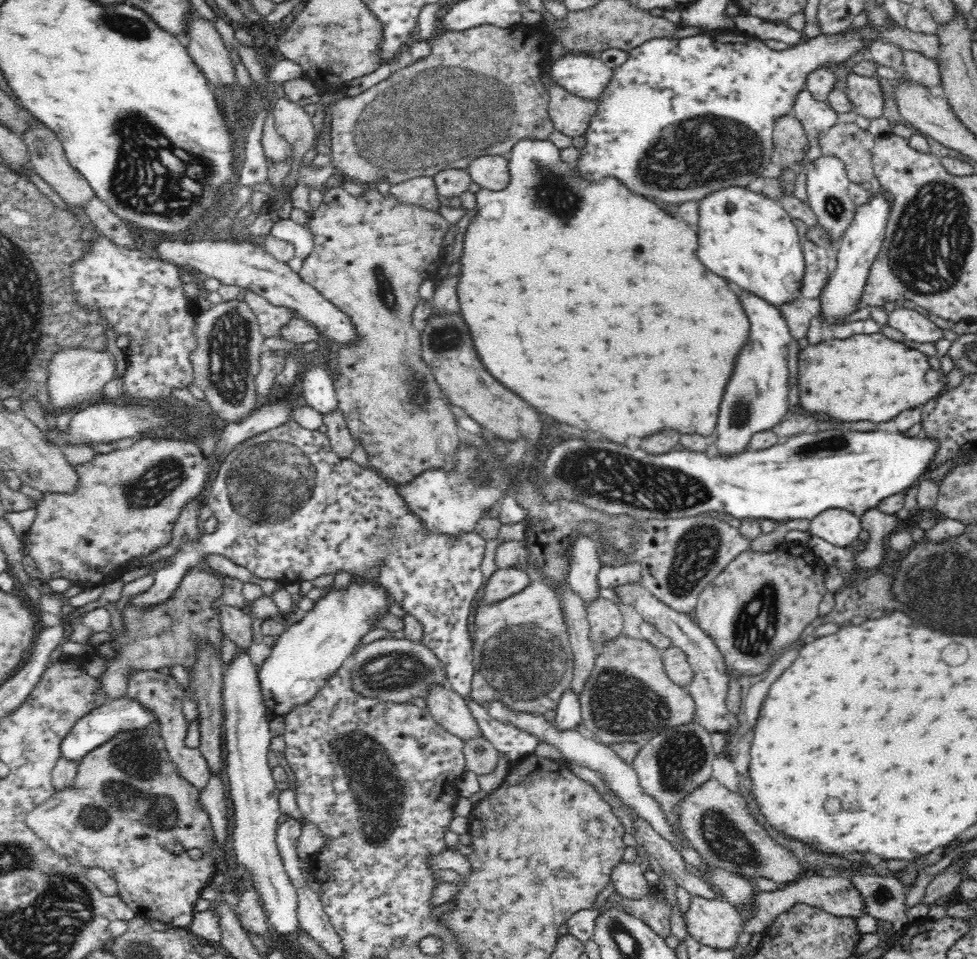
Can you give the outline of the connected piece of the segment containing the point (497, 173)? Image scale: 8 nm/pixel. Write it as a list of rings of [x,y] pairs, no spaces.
[[[488,154],[474,156],[467,164],[471,182],[482,189],[502,190],[508,182],[507,157]]]

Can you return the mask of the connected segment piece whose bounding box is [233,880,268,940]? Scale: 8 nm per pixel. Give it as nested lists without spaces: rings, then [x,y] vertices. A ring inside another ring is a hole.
[[[245,880],[246,891],[240,896],[238,904],[234,904],[233,909],[238,917],[240,926],[245,932],[250,932],[254,936],[258,936],[260,940],[266,940],[268,934],[267,918],[265,912],[261,908],[259,898],[255,890],[251,888],[248,881]]]

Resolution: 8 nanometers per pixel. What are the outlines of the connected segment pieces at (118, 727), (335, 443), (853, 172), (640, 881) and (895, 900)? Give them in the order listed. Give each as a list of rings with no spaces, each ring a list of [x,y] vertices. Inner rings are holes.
[[[125,696],[105,702],[102,706],[88,711],[75,725],[64,735],[59,744],[59,755],[70,762],[78,763],[79,760],[103,745],[112,735],[124,729],[138,730],[140,727],[155,727],[157,720],[154,715],[146,712],[135,700]]]
[[[336,407],[330,409],[322,415],[324,424],[323,431],[326,432],[330,439],[332,449],[334,449],[340,457],[352,457],[354,448],[356,448],[355,438],[349,431],[346,424],[344,413]]]
[[[837,122],[819,136],[819,144],[822,154],[836,155],[842,159],[851,182],[862,184],[870,182],[874,176],[871,150],[875,137],[854,122]]]
[[[622,859],[611,870],[610,880],[616,893],[626,898],[637,899],[648,892],[651,875],[636,863]]]
[[[856,872],[848,875],[850,884],[862,899],[863,914],[892,923],[892,930],[900,932],[909,920],[906,915],[906,886],[893,875]]]

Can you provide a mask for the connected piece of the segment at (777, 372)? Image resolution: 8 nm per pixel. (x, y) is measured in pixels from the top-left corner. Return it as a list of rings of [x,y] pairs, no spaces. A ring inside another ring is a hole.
[[[738,288],[737,297],[748,319],[748,340],[734,358],[732,374],[724,386],[718,420],[716,449],[735,453],[746,449],[750,437],[758,431],[771,429],[788,411],[788,348],[792,338],[787,321],[779,307],[750,292]]]

